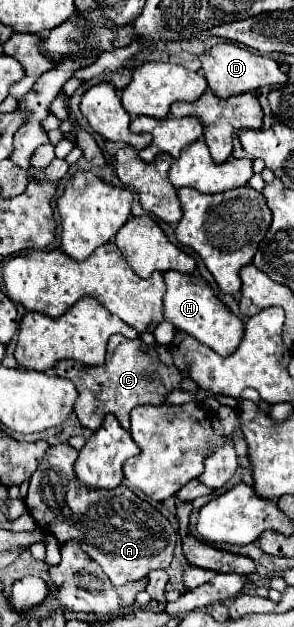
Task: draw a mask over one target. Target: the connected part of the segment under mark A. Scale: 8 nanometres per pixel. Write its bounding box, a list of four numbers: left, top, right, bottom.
[24,444,176,586]

